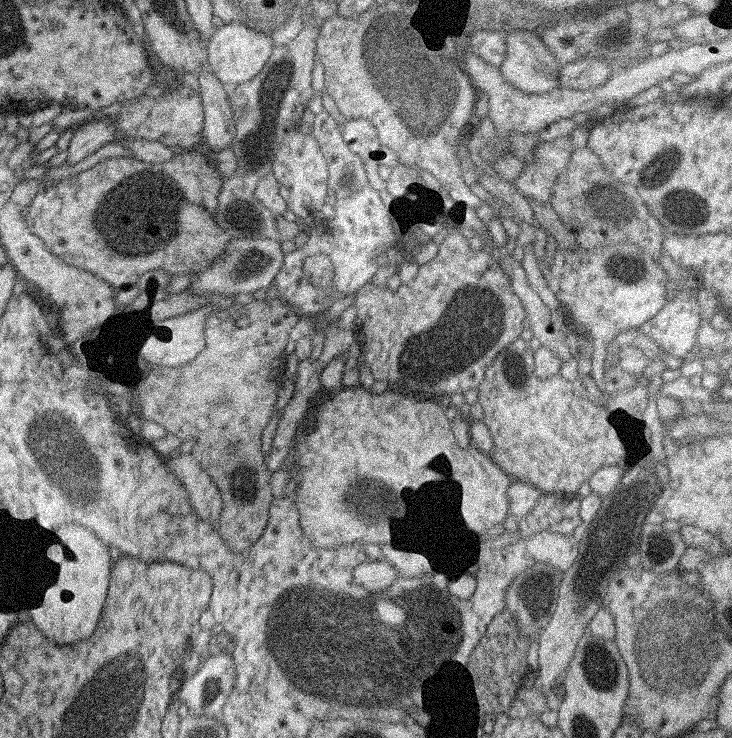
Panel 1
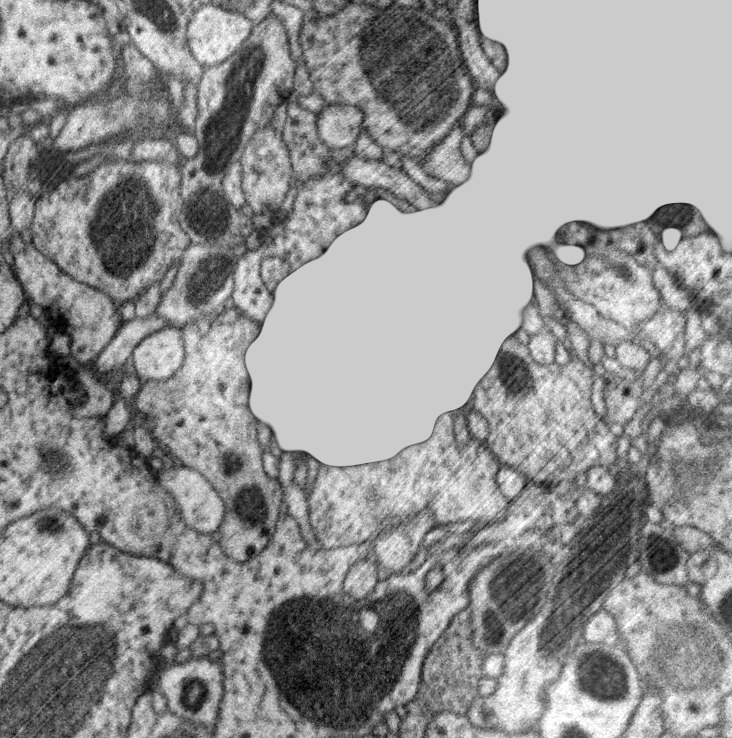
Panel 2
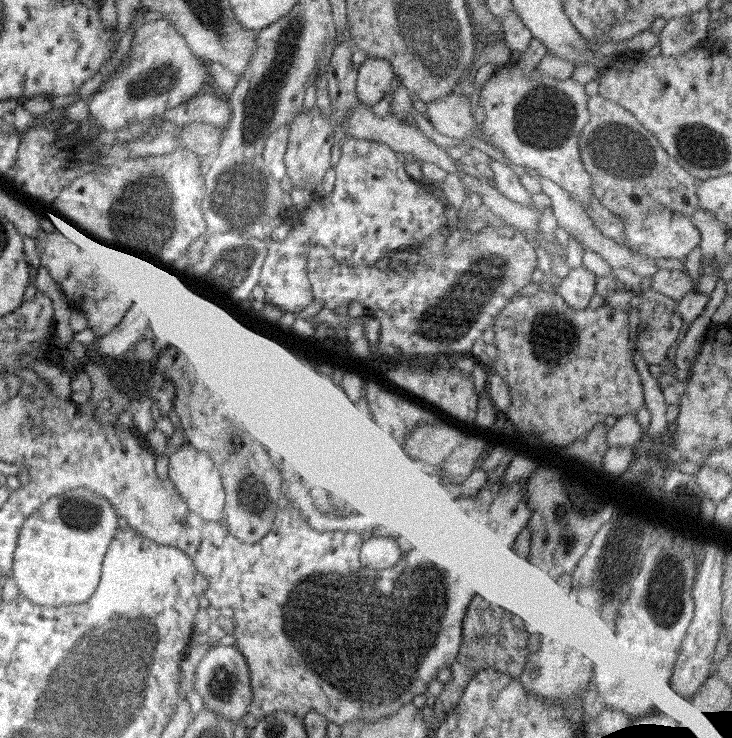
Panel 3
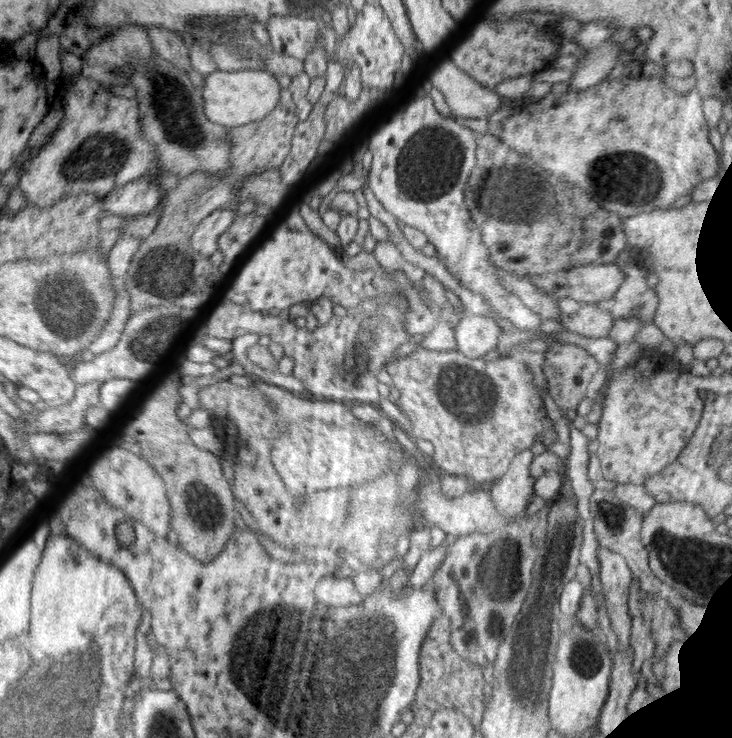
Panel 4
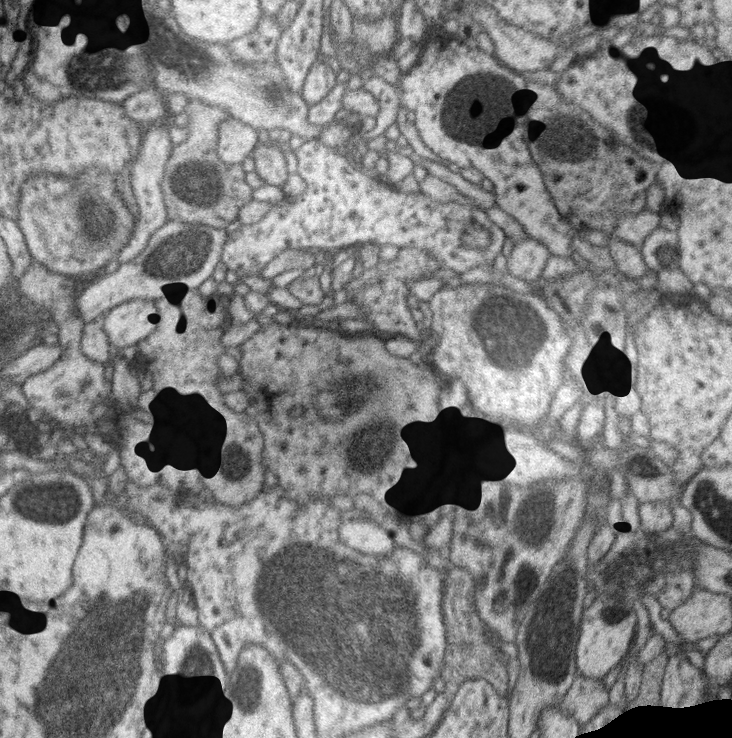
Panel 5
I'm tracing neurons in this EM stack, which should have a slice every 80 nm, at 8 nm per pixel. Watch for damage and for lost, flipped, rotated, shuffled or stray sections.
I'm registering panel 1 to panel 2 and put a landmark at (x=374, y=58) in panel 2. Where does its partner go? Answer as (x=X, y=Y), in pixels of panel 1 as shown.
(x=382, y=65)

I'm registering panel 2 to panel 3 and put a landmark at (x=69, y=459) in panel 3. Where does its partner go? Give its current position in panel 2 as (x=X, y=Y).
(x=47, y=474)

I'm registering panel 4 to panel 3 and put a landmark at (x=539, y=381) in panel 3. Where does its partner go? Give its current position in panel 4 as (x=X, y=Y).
(x=456, y=427)

